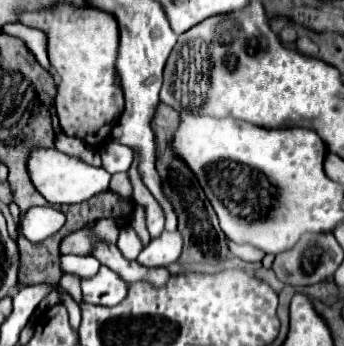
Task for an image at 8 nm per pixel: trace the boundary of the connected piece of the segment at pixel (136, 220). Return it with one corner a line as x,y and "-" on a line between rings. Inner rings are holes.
136,206
136,210
134,210
134,216
132,216
132,228
134,228
136,234
140,236
142,244
148,246
150,234
148,234
148,230
146,230
146,212
144,212
142,206

